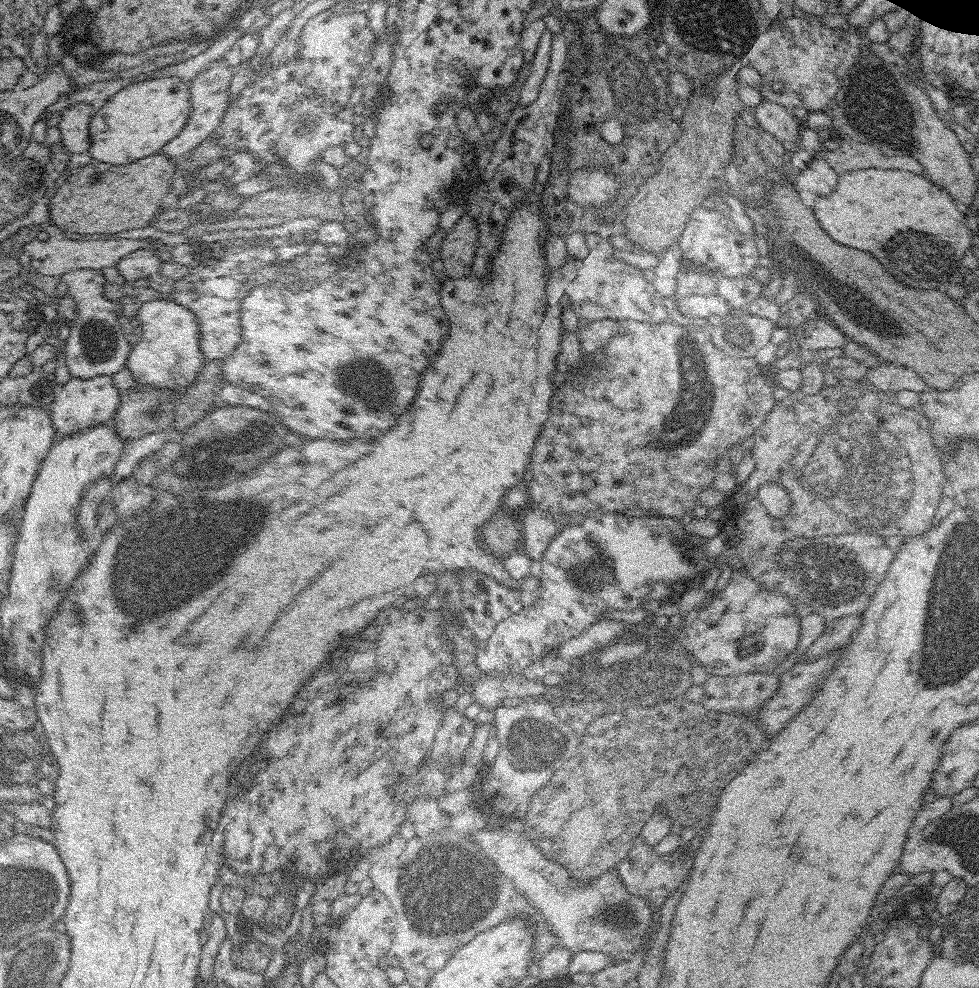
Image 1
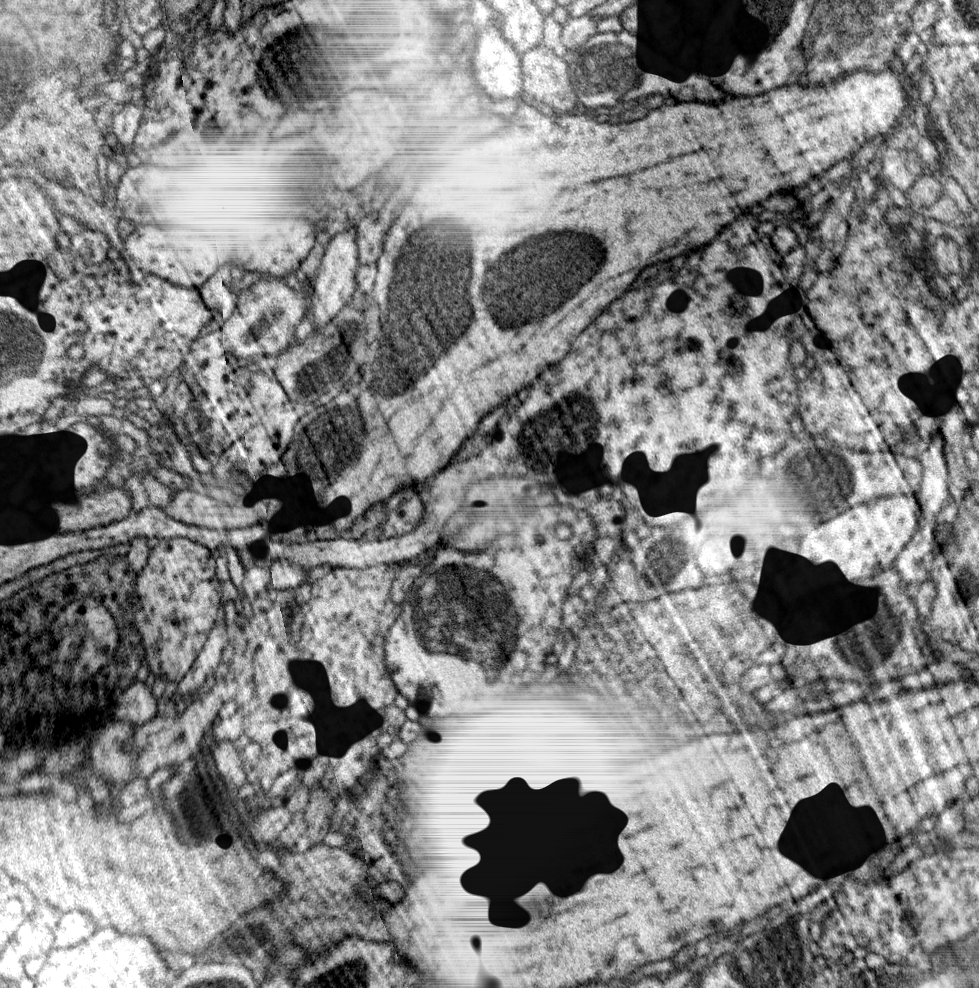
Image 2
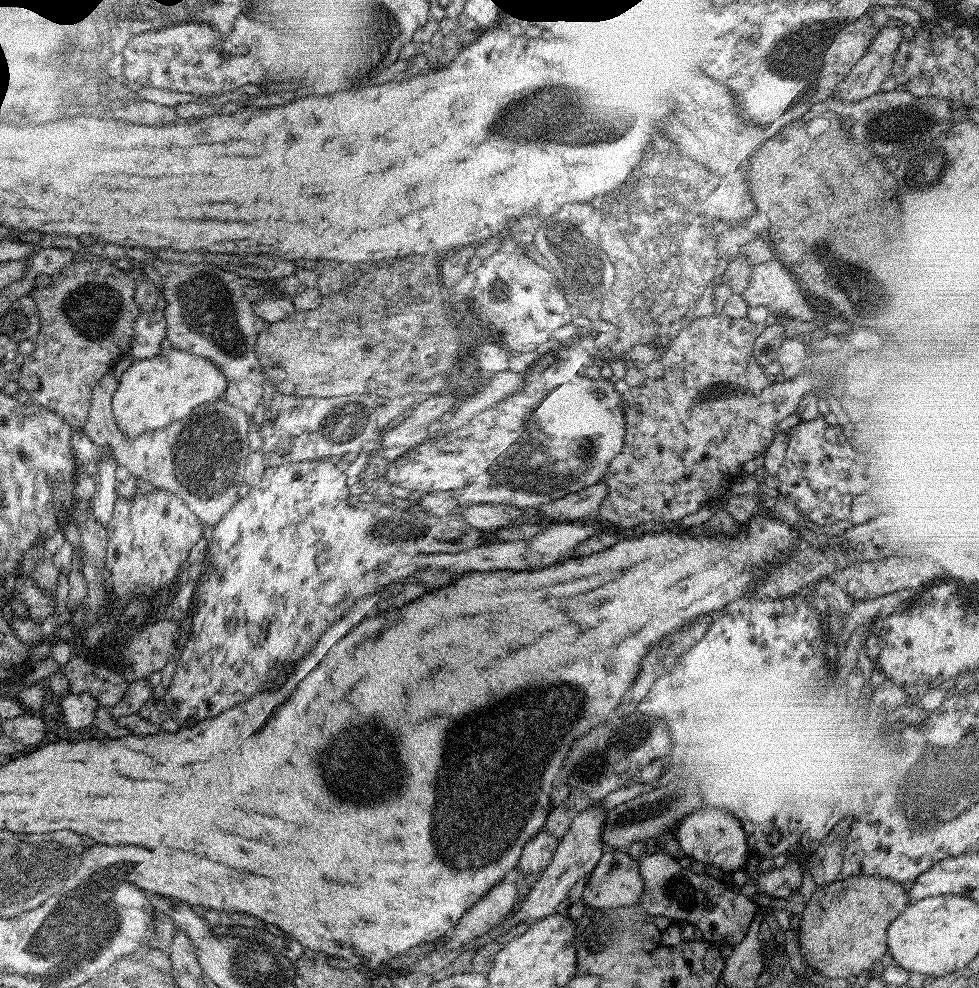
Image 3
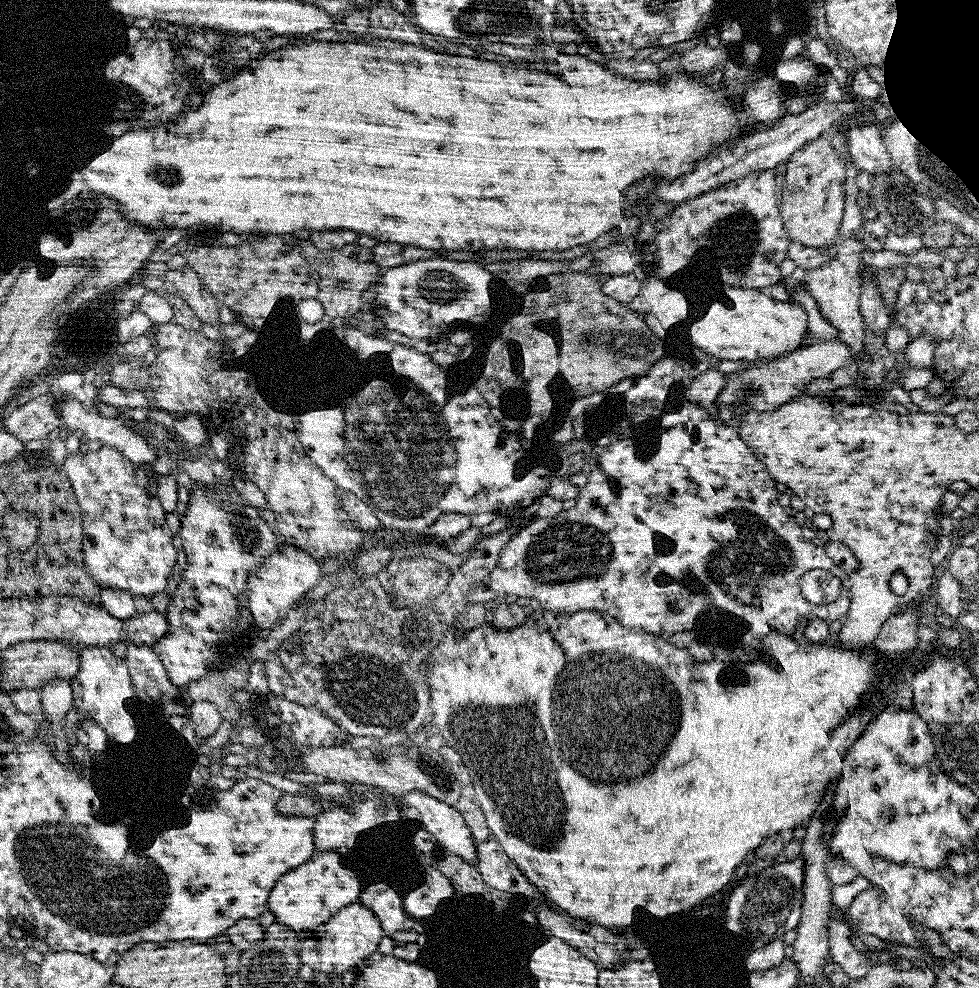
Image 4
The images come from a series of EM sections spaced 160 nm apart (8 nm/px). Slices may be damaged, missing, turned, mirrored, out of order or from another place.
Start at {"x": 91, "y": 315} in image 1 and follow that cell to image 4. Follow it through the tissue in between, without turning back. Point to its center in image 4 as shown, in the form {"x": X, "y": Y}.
{"x": 354, "y": 933}

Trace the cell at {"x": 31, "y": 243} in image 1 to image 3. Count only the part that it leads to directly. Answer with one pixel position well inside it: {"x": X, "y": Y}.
{"x": 741, "y": 971}

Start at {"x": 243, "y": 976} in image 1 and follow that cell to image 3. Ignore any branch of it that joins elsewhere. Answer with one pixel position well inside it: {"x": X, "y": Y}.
{"x": 79, "y": 710}

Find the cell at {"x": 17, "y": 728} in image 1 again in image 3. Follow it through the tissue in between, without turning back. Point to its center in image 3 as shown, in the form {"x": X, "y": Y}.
{"x": 322, "y": 987}

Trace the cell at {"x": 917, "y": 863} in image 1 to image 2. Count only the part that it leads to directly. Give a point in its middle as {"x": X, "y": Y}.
{"x": 771, "y": 968}

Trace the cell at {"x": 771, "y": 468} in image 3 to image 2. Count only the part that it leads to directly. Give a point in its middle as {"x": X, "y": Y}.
{"x": 207, "y": 662}

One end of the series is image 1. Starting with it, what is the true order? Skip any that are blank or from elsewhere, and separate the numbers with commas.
1, 3, 2, 4

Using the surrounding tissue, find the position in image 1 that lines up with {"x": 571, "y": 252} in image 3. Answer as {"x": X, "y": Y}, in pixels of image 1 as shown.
{"x": 818, "y": 569}

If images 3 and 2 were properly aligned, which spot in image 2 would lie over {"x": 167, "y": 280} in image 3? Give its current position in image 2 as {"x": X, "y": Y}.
{"x": 908, "y": 637}

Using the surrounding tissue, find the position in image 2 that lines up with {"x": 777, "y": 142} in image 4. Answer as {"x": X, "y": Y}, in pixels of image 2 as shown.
{"x": 953, "y": 690}

